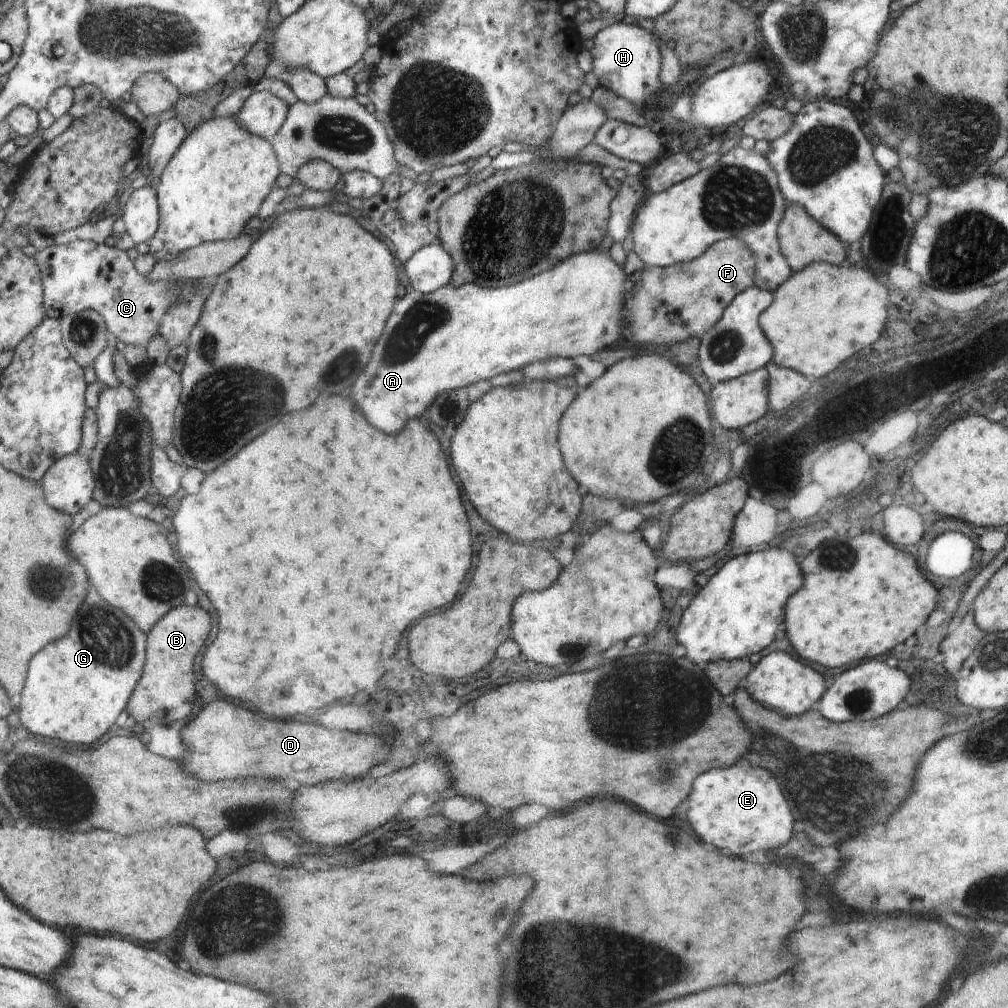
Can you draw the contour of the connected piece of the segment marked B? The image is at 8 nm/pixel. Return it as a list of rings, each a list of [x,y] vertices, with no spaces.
[[[178,606],[176,610],[172,610],[172,614],[168,614],[168,618],[164,618],[164,622],[160,622],[160,626],[156,626],[156,630],[148,632],[148,656],[147,664],[148,674],[144,670],[144,682],[138,681],[132,692],[132,702],[128,702],[128,712],[132,715],[138,726],[145,720],[152,720],[155,724],[164,724],[168,726],[176,720],[184,720],[188,718],[194,704],[194,658],[196,654],[202,650],[204,640],[208,638],[212,628],[210,616],[206,610],[198,608],[198,606]]]

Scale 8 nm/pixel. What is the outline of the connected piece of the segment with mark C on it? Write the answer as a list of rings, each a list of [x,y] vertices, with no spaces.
[[[77,240],[67,245],[52,245],[42,251],[36,251],[33,256],[40,267],[43,279],[43,302],[46,305],[47,315],[58,319],[64,313],[79,313],[86,309],[96,311],[107,326],[110,337],[117,338],[120,345],[144,345],[159,332],[163,314],[171,308],[182,289],[189,289],[190,280],[168,277],[162,281],[152,282],[144,278],[140,270],[134,268],[132,260],[126,252],[114,246],[110,241],[100,243],[94,241]]]

